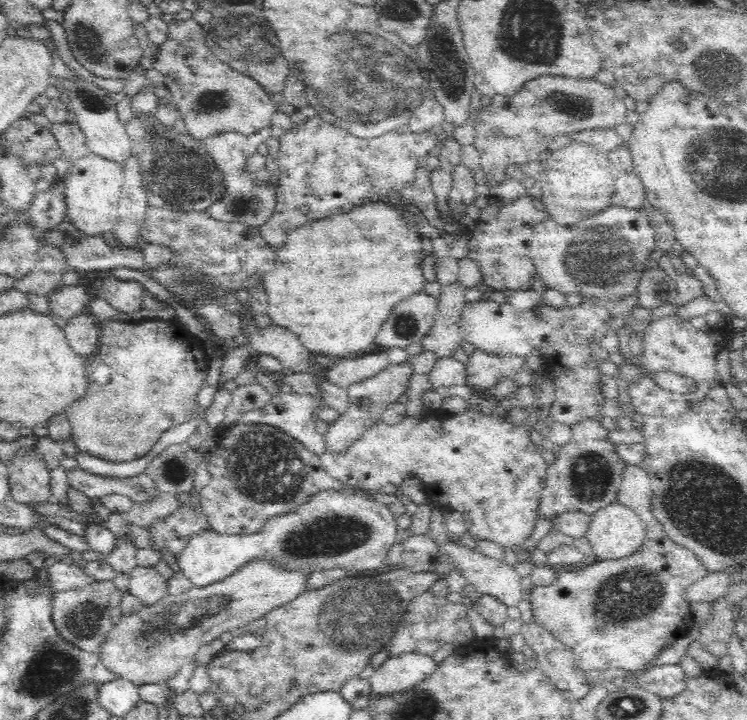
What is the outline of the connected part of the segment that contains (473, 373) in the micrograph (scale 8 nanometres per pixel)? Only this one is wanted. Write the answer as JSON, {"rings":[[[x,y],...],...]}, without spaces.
{"rings":[[[476,349],[469,356],[466,386],[471,388],[472,393],[477,393],[481,397],[481,394],[494,387],[499,379],[506,376],[515,377],[517,373],[525,370],[527,368],[526,357],[518,354],[489,354]]]}

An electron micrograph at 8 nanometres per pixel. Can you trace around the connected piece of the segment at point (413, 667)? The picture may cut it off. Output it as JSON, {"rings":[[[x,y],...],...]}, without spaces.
{"rings":[[[417,650],[392,654],[372,672],[370,688],[376,694],[406,690],[408,686],[414,686],[420,679],[430,676],[436,666],[432,655]]]}

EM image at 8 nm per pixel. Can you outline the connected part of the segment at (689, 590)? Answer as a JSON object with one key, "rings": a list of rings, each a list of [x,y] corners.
{"rings":[[[727,570],[715,571],[686,586],[683,600],[690,606],[696,603],[713,603],[725,595],[731,578]]]}

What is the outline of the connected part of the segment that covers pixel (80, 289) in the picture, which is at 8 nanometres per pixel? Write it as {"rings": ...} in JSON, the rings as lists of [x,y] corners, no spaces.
{"rings":[[[60,285],[48,294],[48,316],[63,319],[67,322],[88,310],[89,301],[94,296],[89,296],[87,287],[82,285]]]}

